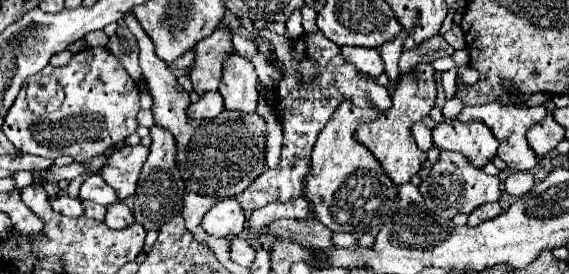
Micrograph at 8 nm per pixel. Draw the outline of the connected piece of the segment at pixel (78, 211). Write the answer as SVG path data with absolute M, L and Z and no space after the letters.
M65 195L55 197L55 199L51 201L51 207L53 207L57 213L67 215L67 217L79 217L79 215L83 215L83 205L79 203L79 199L73 199L73 197L65 197Z

